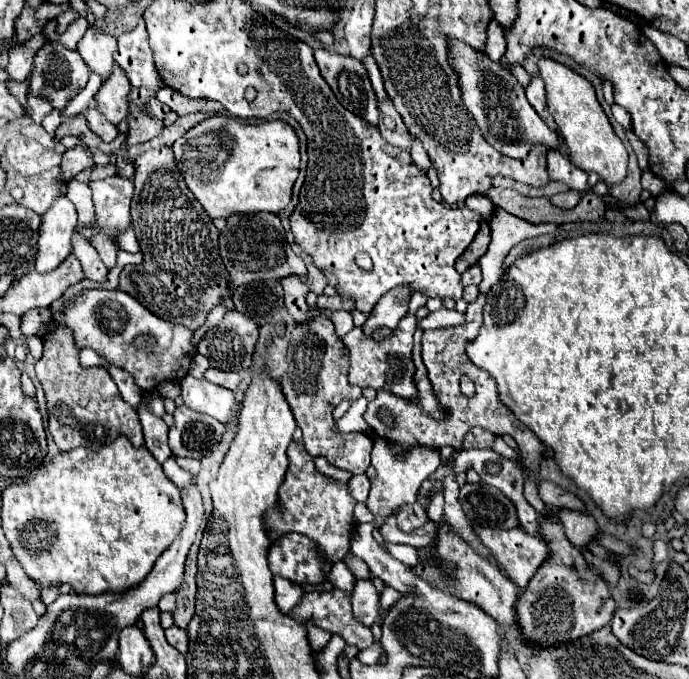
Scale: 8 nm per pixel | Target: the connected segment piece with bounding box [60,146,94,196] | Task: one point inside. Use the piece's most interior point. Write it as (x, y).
(78, 158)

